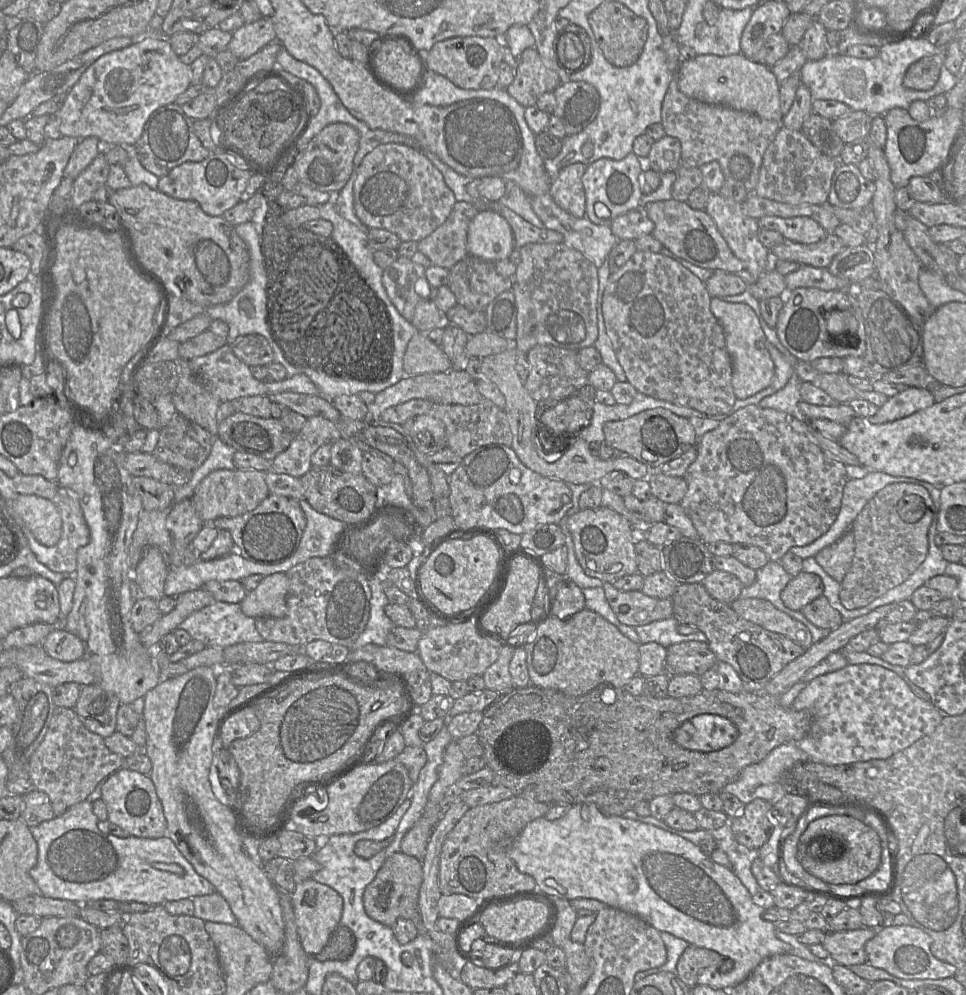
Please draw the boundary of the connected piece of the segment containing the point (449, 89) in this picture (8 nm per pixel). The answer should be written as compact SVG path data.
M428 70L422 90L411 101L413 104L445 107L457 102L472 99L490 99L506 105L517 114L517 119L523 122L525 109L506 90L495 88L491 90L464 90L445 77Z

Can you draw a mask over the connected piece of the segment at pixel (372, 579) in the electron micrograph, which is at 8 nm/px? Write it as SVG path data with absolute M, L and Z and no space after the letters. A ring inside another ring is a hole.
M382 572L375 576L367 576L367 578L371 589L370 615L363 633L353 644L353 649L367 644L387 645L387 637L396 627L385 614L385 607L389 601L381 585Z

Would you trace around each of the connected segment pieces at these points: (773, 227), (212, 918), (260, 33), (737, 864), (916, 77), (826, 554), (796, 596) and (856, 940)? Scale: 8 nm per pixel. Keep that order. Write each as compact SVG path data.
M765 216L758 219L757 223L760 230L779 232L785 239L800 244L814 244L827 236L825 229L808 217Z
M217 891L203 896L193 897L194 916L204 921L238 925L227 901Z
M261 18L252 23L245 23L234 31L228 45L228 50L238 60L244 60L275 41L276 34L272 23L265 18Z
M731 838L731 847L729 847L729 855L727 856L732 871L751 895L760 892L761 888L751 872L752 863L758 858L758 851L748 849Z
M943 56L923 57L909 66L903 85L912 90L930 90L938 81L943 66Z
M848 530L838 541L819 551L814 558L831 578L841 582L851 567L854 553L854 536Z
M800 572L793 576L781 592L786 607L801 611L804 606L823 595L823 582L814 573Z
M860 928L828 933L821 944L829 953L832 963L850 967L867 961L866 943L880 928Z

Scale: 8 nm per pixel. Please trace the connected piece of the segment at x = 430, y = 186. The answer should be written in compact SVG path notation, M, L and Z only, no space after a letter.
M400 144L380 145L358 167L354 182L354 208L368 228L394 233L402 242L420 242L450 215L457 202L442 173L419 150Z

